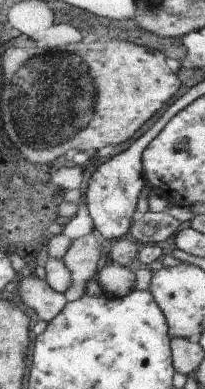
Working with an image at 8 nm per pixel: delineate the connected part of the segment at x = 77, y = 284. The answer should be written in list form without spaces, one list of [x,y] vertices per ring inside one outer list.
[[[93,230],[71,243],[63,257],[73,276],[72,286],[63,293],[68,303],[85,296],[85,283],[91,278],[97,278],[99,263],[106,251],[99,245],[97,233],[93,233]]]

